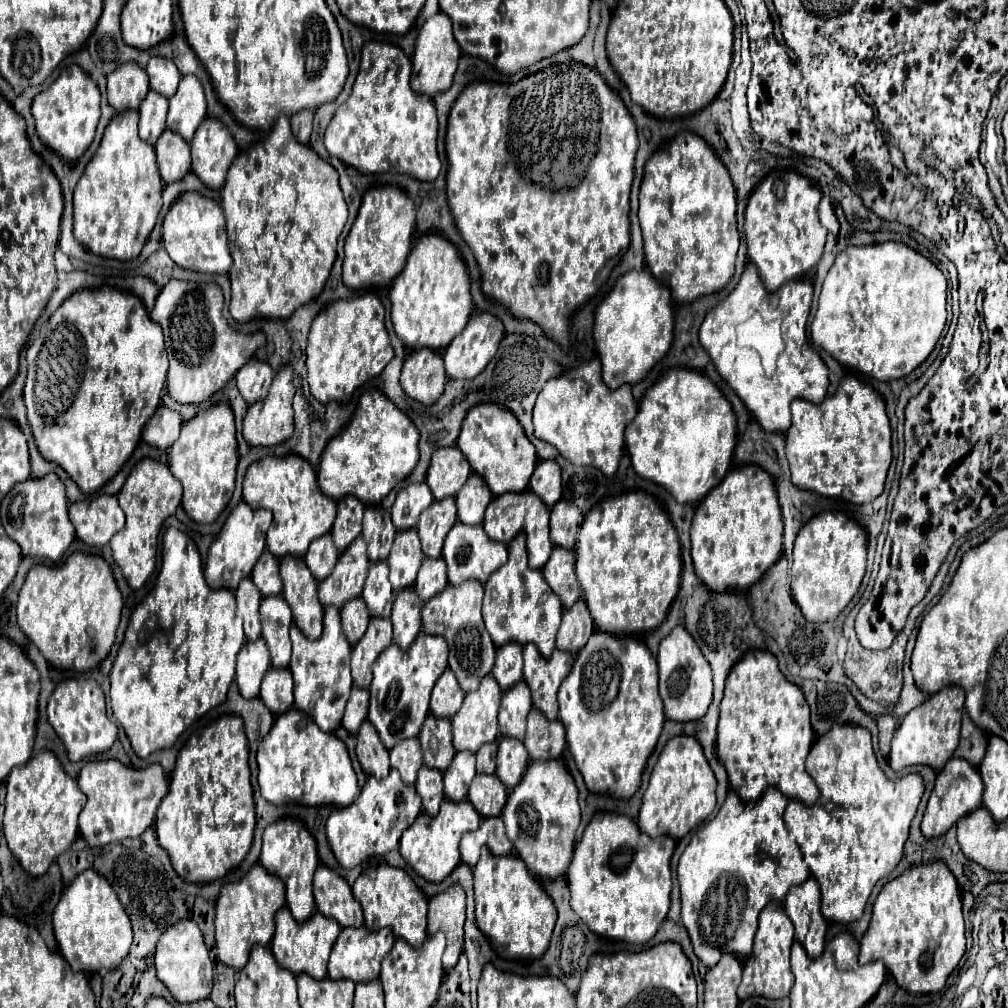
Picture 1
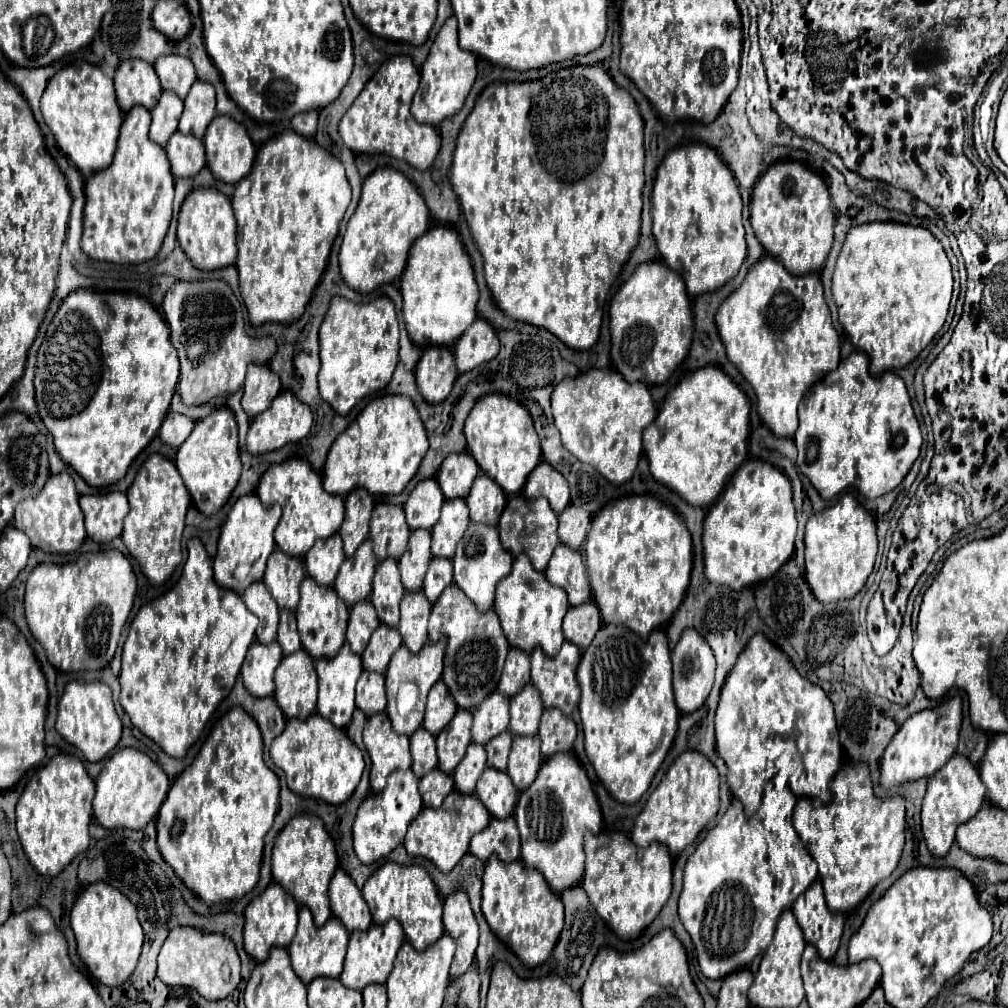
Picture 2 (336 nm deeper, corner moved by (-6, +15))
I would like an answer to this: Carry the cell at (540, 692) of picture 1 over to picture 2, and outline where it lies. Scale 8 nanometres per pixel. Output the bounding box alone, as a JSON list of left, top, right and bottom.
[530,641,580,715]

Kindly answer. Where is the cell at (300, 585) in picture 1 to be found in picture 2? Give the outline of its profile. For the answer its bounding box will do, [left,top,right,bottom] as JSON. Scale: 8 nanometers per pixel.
[296,577,348,659]

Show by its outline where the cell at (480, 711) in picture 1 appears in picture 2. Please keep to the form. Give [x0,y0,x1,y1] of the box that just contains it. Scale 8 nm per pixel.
[472,691,510,745]

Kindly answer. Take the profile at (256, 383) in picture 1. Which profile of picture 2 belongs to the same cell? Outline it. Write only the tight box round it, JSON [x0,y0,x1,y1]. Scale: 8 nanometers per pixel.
[242,365,280,417]

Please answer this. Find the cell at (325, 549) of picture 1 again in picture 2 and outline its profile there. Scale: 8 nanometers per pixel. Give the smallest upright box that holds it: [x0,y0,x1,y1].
[306,535,344,587]

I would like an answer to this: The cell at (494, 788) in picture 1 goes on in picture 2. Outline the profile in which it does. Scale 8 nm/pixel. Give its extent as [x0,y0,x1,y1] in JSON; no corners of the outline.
[476,767,518,817]

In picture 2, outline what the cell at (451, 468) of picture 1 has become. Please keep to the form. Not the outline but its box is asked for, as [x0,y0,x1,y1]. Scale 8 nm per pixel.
[436,453,478,499]

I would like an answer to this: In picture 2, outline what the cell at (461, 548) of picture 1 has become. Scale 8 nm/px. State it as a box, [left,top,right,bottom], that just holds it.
[454,525,514,611]

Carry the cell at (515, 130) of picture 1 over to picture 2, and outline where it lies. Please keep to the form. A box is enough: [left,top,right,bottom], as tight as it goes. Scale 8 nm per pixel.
[450,67,644,351]

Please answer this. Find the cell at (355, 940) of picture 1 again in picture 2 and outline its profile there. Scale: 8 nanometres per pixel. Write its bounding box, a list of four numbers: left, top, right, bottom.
[340,921,404,991]

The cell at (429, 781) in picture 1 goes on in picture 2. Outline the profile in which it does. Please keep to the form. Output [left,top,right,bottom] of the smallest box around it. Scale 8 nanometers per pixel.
[418,769,454,809]

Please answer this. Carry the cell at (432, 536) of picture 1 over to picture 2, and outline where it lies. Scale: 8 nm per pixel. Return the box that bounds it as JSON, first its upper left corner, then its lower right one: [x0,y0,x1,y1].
[432,499,468,559]

